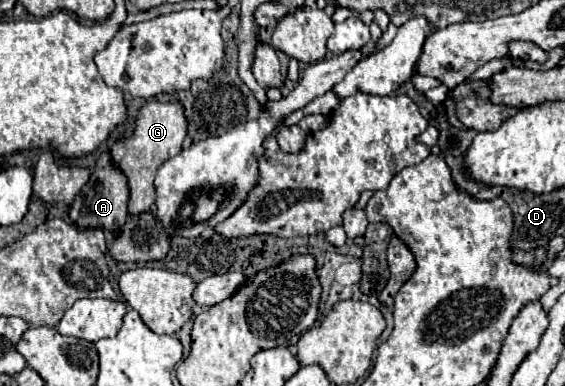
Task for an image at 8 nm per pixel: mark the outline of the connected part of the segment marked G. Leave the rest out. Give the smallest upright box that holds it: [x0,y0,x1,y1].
[109,100,187,216]

